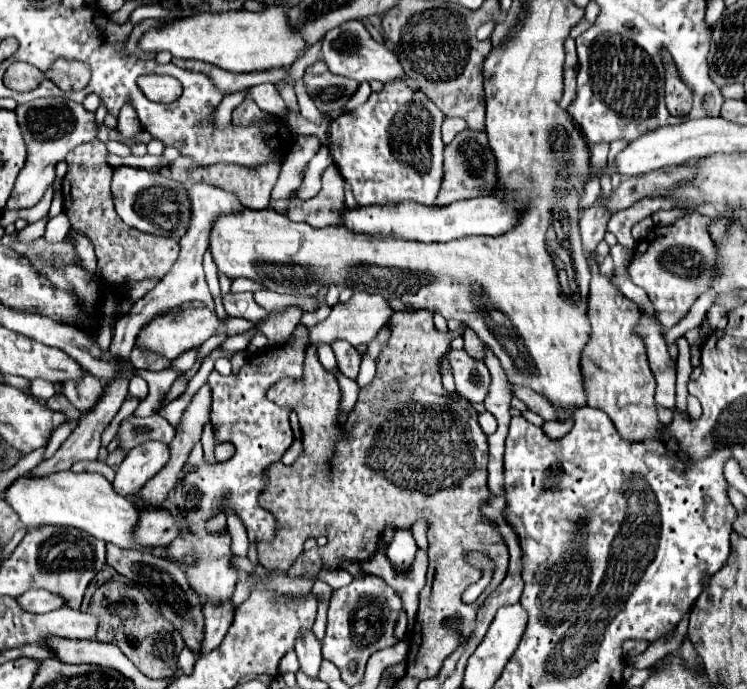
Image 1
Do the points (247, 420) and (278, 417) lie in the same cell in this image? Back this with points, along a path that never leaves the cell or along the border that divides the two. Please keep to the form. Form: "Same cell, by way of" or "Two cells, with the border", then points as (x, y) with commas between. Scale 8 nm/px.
Same cell, by way of (263, 406)

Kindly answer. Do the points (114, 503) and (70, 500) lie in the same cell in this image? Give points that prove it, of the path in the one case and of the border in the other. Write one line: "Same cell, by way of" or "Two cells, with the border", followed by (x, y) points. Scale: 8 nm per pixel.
Same cell, by way of (91, 492)

